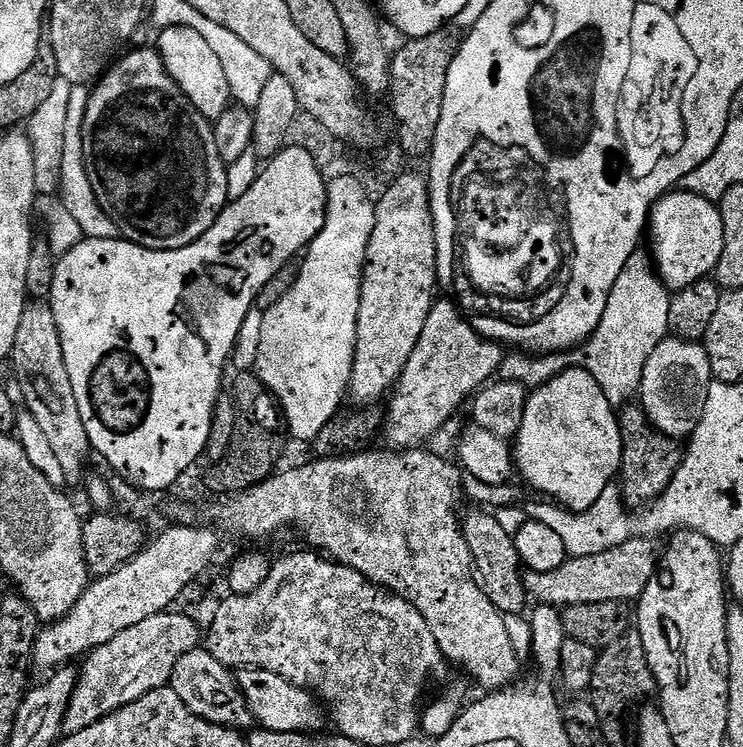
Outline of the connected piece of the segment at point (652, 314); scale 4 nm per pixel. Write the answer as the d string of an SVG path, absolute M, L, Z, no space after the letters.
M638 250L630 262L622 266L622 274L618 274L618 282L614 282L614 290L610 290L610 302L606 302L602 322L598 322L598 330L594 330L589 340L566 352L505 355L499 379L514 380L523 384L525 389L532 390L568 368L582 368L592 375L598 386L602 386L602 394L606 394L609 402L614 406L627 405L631 401L628 399L631 396L633 399L640 391L646 358L650 358L650 354L654 354L654 350L669 335L671 301L669 289L664 287L651 255Z

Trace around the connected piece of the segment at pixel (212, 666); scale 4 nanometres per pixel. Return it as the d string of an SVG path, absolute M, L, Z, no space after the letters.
M197 646L190 654L182 654L178 658L178 666L174 666L170 686L178 698L198 718L223 728L248 730L253 727L252 711L238 686L233 669L227 668L218 658L209 654L207 647Z

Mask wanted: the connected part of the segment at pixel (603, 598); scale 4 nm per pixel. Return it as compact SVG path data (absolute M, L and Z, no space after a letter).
M639 536L630 542L622 542L622 546L614 546L610 550L602 550L602 554L571 557L565 560L562 566L558 566L558 570L546 570L545 572L525 571L522 576L524 580L524 589L536 604L549 604L552 608L558 608L561 610L567 608L569 604L585 604L586 602L618 602L619 604L627 605L629 603L628 600L632 600L631 602L639 601L640 595L646 590L646 586L650 582L650 578L656 574L656 569L658 567L658 548L656 552L656 544L657 541L655 539Z

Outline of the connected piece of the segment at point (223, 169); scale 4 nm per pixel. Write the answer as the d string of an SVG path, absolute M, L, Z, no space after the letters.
M152 46L133 47L91 89L82 130L86 174L90 174L90 186L94 186L102 210L116 223L123 239L159 252L182 250L202 238L230 203L229 169L214 146L213 125L184 96L164 93L176 91L159 51Z

